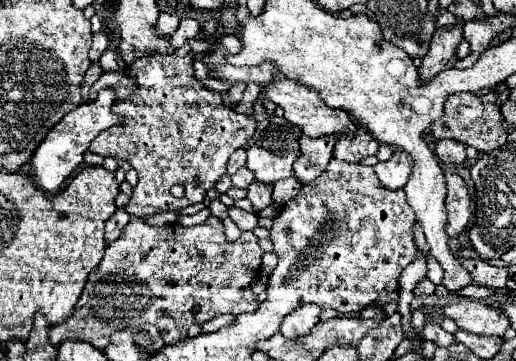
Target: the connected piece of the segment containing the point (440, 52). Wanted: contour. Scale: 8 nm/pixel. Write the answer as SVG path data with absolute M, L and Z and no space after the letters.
M458 18L458 22L454 26L446 26L446 28L438 28L432 36L430 42L430 50L428 54L422 58L422 66L420 66L420 78L422 80L430 80L434 78L438 72L442 72L448 64L448 60L454 56L458 44L464 40L462 36L462 26L464 20Z

